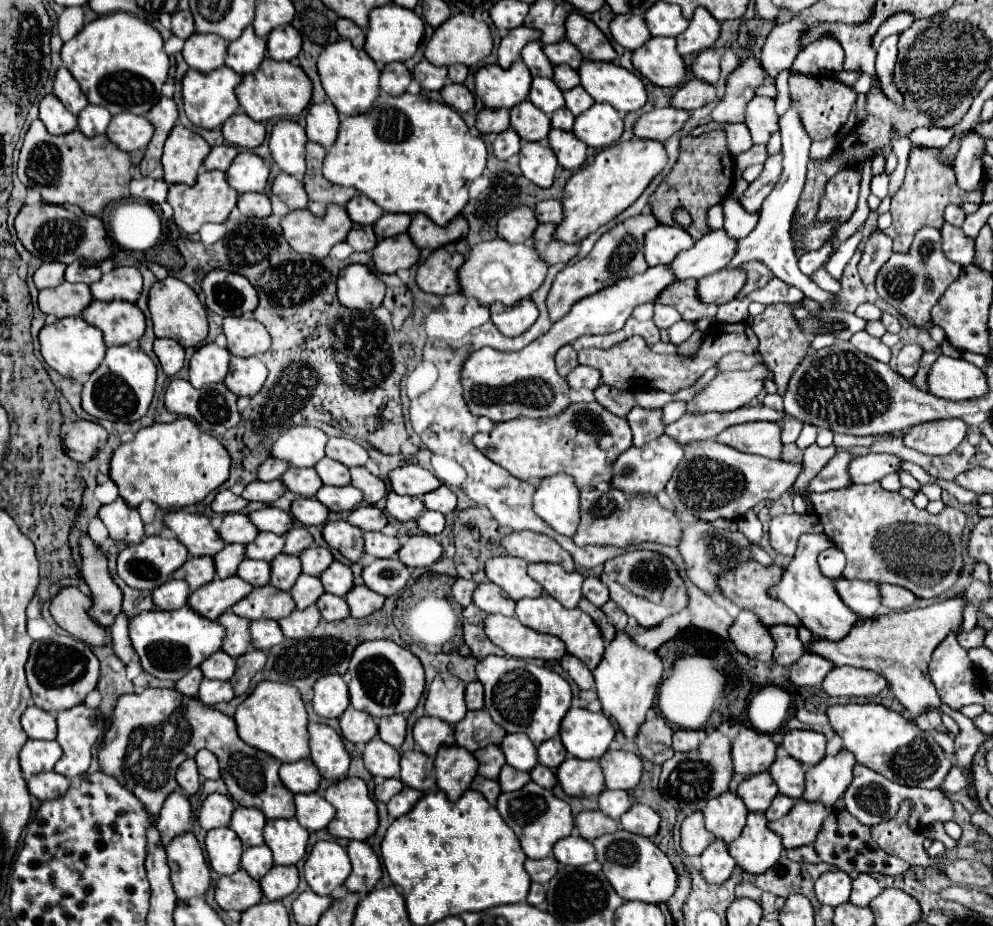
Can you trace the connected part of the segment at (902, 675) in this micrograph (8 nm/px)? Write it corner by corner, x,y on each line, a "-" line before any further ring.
945,600
941,604
933,604
919,610
901,610
889,616
879,616
875,620
867,618
861,624
853,626
849,636
839,642
815,640
811,644
811,652
835,662
835,666
859,666
879,672
891,684
893,694
905,706
905,710
919,718
927,710
941,710
941,698
935,692
933,682
927,674
927,662
937,644
953,632
957,624
961,624
963,600

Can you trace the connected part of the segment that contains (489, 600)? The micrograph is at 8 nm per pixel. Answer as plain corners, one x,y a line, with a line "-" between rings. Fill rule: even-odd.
491,582
477,586
477,590
473,592
473,602
487,614
503,614
503,616
515,614
515,602
511,600
511,596

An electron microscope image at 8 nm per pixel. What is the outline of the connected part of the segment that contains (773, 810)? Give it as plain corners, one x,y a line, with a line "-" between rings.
779,794
779,796
777,796
773,802
771,802
769,810
765,812
767,820
775,820
775,818
781,818
781,816
785,816
785,814
791,810
791,806
793,806
795,802
797,802
797,800
793,800
793,798
787,798
787,796

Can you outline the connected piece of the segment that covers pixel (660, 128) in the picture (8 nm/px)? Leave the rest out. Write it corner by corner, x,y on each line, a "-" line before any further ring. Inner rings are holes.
673,106
651,110
635,122
635,126
633,126
635,134
633,136
665,142
669,136
673,136
675,132
679,132
685,126
689,116
691,116
691,112
685,112
685,110
679,110

